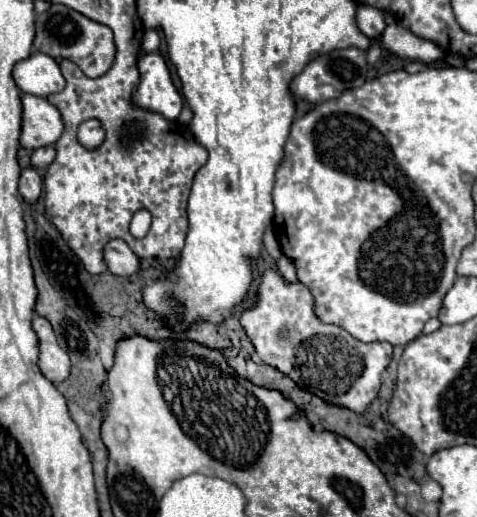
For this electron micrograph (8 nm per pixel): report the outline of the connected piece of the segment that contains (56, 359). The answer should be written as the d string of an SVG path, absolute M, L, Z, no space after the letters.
M33 316L33 330L39 336L39 368L51 382L61 382L69 376L71 360L67 352L57 344L55 332L51 330L51 322L47 318Z

